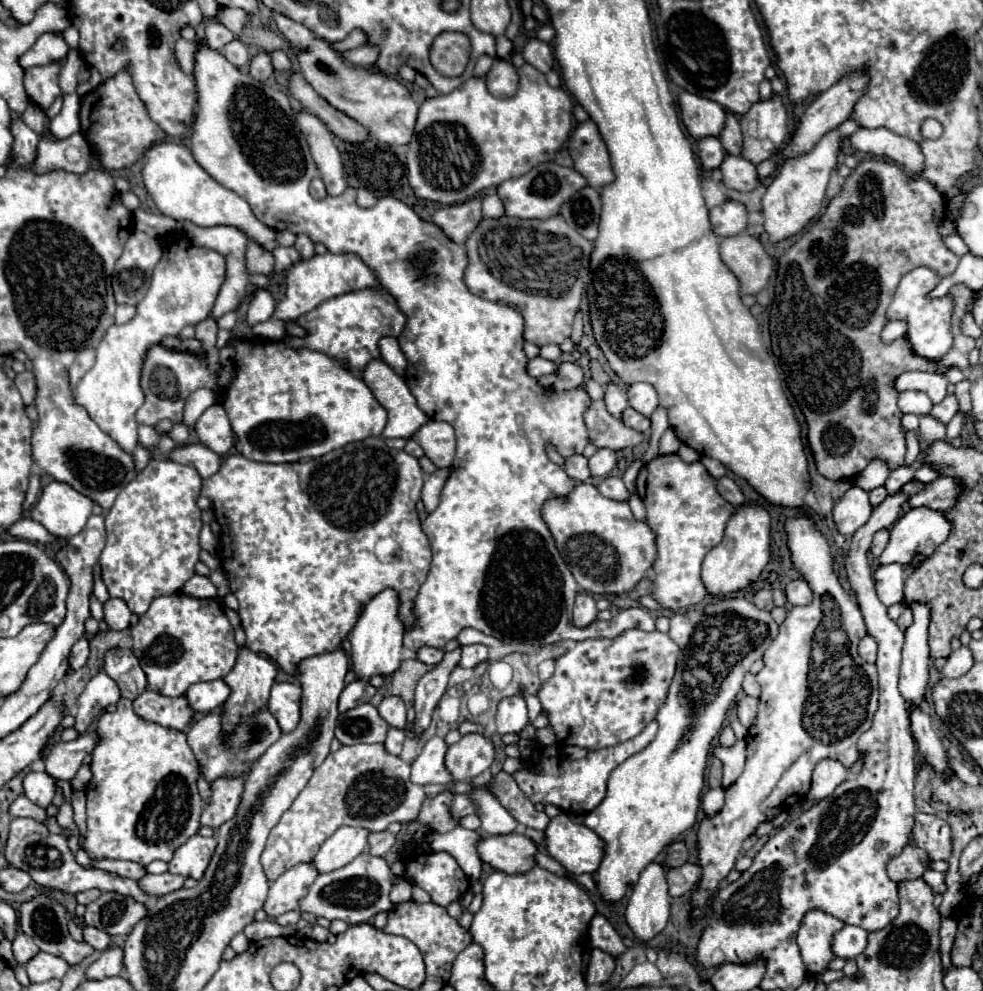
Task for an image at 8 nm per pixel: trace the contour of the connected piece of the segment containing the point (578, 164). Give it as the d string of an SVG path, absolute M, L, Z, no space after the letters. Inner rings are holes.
M592 120L576 126L568 140L568 150L574 160L574 168L588 180L588 186L600 190L614 180L606 144Z

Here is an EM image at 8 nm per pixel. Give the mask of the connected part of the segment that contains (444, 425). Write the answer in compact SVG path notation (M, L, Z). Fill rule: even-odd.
M430 420L420 432L416 432L414 440L422 446L436 468L450 468L456 454L456 438L454 428L448 422Z

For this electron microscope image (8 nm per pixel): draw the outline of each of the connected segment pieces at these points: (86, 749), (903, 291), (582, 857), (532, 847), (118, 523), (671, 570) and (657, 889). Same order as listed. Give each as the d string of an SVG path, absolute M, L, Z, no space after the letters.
M86 732L82 738L72 742L56 742L44 756L46 772L56 780L72 780L82 766L84 756L92 752L96 742L96 732Z
M918 266L910 272L906 272L896 288L896 294L894 294L894 300L892 304L888 306L888 312L886 312L886 318L888 322L894 322L894 320L904 320L908 324L908 330L906 330L906 336L912 344L912 350L922 356L922 358L928 358L928 360L942 360L944 354L948 354L948 350L952 348L954 344L954 338L952 338L952 326L950 326L950 318L952 318L952 312L954 312L954 296L952 294L946 294L942 298L930 298L928 292L938 286L942 280L942 276L926 266Z
M564 812L550 820L550 826L546 828L544 846L550 852L550 856L554 860L558 860L572 874L594 874L600 868L600 862L602 862L604 850L606 850L606 842L596 832L592 832L584 824L574 822L572 816L564 814Z
M518 832L480 836L476 850L482 862L502 872L524 872L524 868L532 868L536 864L536 844Z
M150 460L152 464L144 468L116 498L114 506L108 510L104 524L106 524L106 546L100 556L102 566L102 580L110 592L110 596L122 598L128 608L142 616L150 602L158 596L168 596L172 592L180 592L182 586L194 576L194 566L198 562L200 544L198 534L202 528L200 514L196 500L200 496L202 478L192 466L182 466L172 460Z
M678 454L656 456L640 468L636 492L646 506L646 522L656 534L656 560L652 564L650 596L662 610L684 610L706 598L706 586L700 578L704 556L722 540L724 526L734 512L716 492L716 480L708 474L702 462L686 464Z
M648 864L630 894L626 906L626 924L640 942L652 940L668 922L670 896L664 876L666 870L662 864Z

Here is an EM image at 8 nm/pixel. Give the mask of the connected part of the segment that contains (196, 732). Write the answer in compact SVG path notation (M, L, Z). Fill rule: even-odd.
M260 708L256 714L244 716L234 732L226 732L222 728L222 712L212 712L192 724L186 736L198 764L202 766L206 782L212 784L218 778L246 778L252 770L252 764L282 736L282 730L268 708Z

